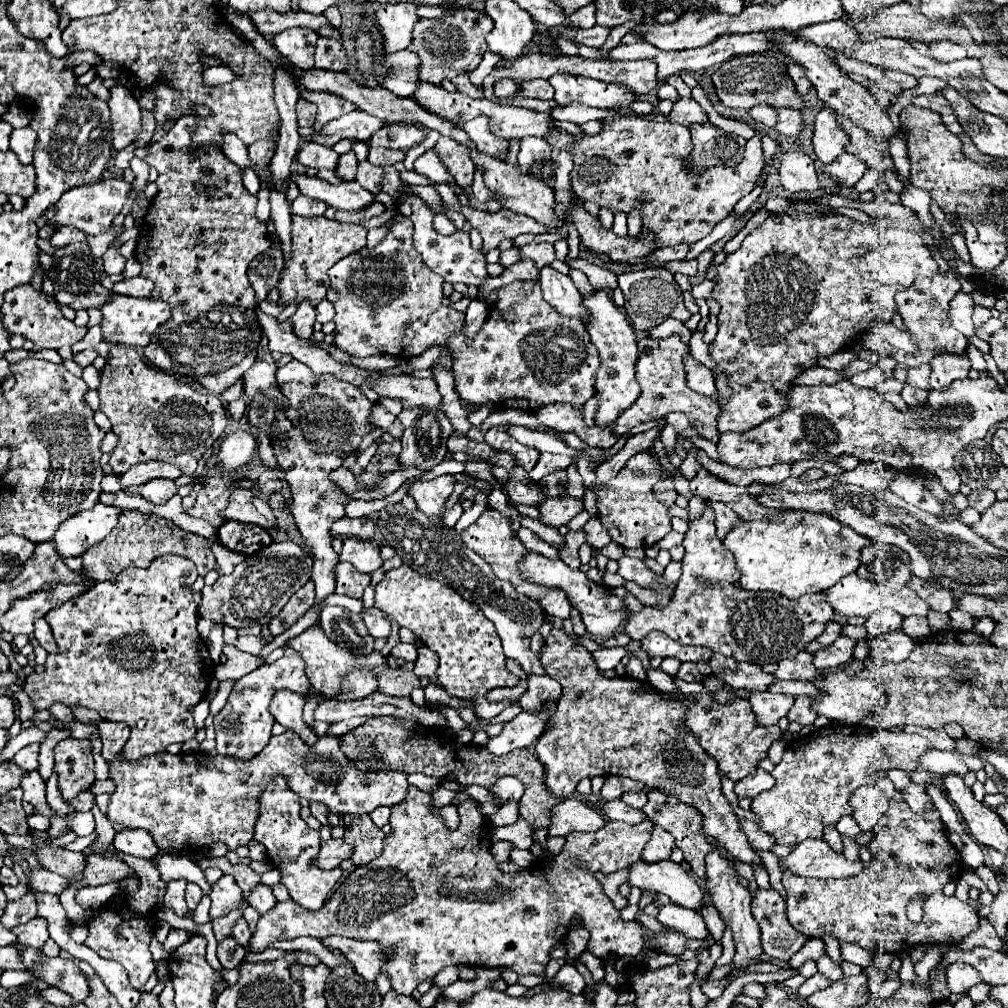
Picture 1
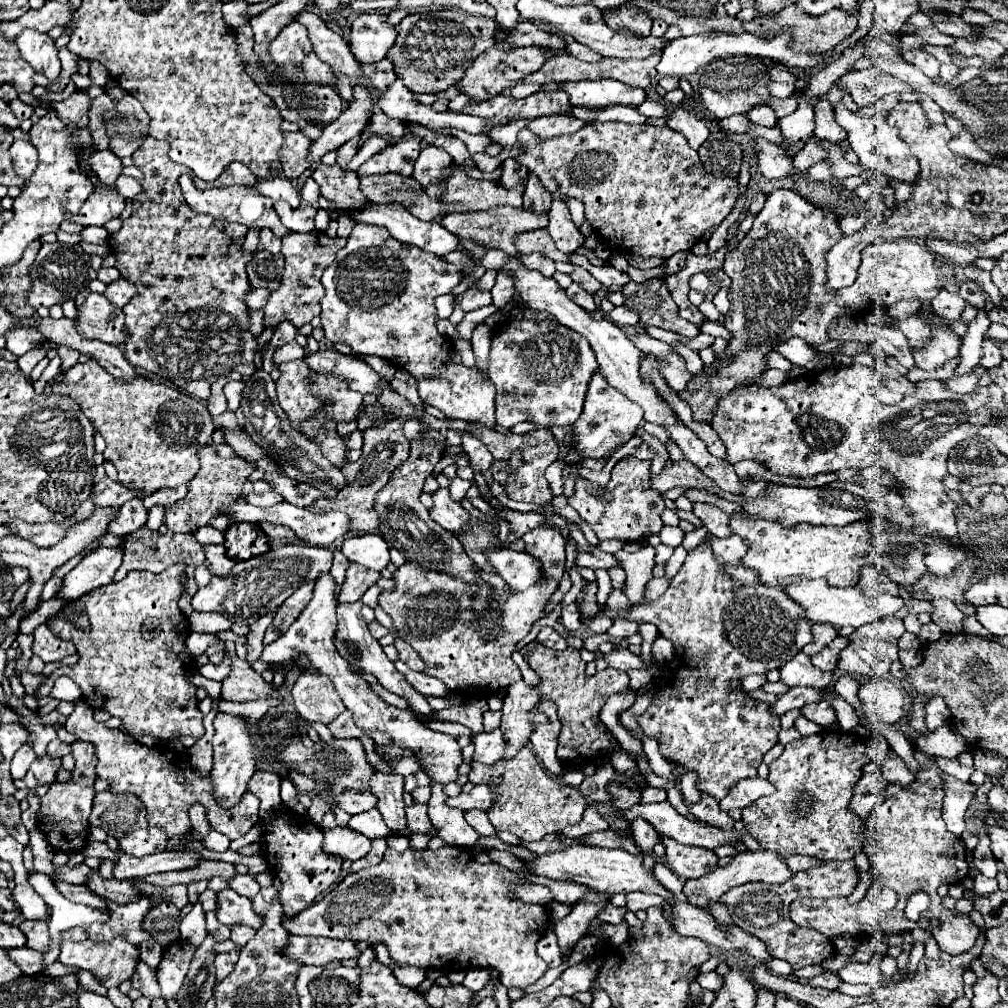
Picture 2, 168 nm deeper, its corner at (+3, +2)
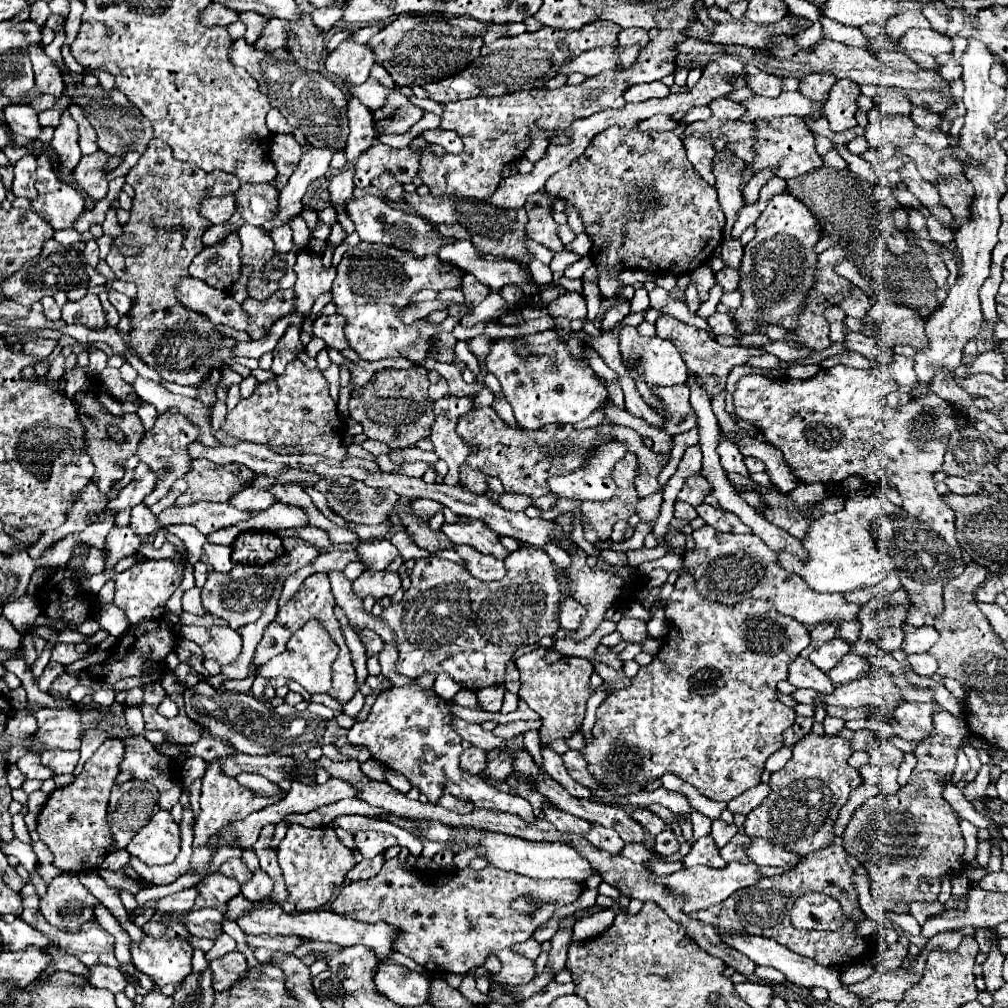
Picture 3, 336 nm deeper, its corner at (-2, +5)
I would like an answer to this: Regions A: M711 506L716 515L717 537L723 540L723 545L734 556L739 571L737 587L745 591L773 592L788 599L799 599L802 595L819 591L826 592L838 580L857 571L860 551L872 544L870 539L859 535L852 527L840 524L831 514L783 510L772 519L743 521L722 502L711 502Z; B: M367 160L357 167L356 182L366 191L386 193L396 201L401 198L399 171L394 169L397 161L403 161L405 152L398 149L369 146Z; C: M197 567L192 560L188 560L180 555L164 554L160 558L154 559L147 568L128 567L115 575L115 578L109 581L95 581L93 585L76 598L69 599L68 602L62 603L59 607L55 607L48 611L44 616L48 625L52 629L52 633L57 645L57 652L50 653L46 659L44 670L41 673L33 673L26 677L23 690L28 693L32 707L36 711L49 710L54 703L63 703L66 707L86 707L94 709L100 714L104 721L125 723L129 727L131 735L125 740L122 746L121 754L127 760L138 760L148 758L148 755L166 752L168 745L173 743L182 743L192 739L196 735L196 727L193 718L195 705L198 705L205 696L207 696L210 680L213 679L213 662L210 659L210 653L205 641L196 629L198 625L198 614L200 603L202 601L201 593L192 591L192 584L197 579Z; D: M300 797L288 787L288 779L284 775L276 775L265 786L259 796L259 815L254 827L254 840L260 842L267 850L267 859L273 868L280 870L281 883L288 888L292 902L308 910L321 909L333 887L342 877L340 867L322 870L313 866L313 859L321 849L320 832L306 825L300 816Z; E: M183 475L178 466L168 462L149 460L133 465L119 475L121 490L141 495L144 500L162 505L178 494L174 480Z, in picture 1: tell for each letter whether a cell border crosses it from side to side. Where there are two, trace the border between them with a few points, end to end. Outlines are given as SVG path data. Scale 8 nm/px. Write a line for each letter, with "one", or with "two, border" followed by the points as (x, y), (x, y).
A: two, border (742, 519), (724, 537), (724, 540)
B: two, border (366, 160), (377, 166), (390, 164), (392, 166)
C: one
D: one
E: two, border (173, 480), (155, 477), (139, 485), (129, 485), (126, 489)

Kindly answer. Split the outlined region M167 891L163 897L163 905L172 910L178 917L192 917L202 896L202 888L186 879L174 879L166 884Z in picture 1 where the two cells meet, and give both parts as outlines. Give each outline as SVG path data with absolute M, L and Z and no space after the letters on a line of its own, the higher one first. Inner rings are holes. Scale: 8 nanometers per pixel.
M174 879L166 884L167 891L163 897L163 905L172 910L178 917L192 917L193 911L188 909L185 892L188 881L186 879Z
M187 883L186 886L186 892L185 892L185 898L186 903L188 904L188 909L190 911L196 910L196 907L199 903L199 901L202 899L202 896L205 895L204 892L202 892L202 888L198 887L198 885L195 885L194 883Z

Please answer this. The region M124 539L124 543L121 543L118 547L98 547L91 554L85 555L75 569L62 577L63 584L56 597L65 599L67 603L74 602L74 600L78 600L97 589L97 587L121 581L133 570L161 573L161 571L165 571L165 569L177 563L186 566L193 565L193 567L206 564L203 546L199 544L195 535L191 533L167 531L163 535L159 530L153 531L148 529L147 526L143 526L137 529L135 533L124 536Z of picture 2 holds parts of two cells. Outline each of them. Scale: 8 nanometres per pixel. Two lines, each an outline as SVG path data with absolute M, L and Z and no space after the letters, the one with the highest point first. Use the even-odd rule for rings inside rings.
M143 526L137 529L135 533L124 536L124 539L124 543L119 545L123 552L122 563L119 570L114 573L114 582L121 581L129 572L133 572L133 570L161 573L161 571L165 571L165 569L177 563L182 563L186 566L193 565L193 567L206 564L203 546L199 544L195 535L191 533L167 531L163 535L159 530L153 531L148 529L147 526Z
M98 547L78 563L75 569L62 577L62 586L56 597L74 602L97 587L114 582L114 573L122 563L121 547Z

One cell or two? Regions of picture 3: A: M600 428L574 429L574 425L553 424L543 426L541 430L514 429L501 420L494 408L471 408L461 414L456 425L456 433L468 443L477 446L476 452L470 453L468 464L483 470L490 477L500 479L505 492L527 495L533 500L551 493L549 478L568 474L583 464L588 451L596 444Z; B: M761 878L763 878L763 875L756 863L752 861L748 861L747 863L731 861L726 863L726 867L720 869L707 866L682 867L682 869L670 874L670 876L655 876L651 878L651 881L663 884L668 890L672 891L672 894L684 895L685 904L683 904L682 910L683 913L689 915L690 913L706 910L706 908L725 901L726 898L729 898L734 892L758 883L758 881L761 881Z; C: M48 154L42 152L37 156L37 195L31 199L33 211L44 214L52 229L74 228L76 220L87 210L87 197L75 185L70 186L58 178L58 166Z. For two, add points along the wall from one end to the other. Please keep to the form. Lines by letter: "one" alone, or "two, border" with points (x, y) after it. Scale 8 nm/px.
A: one
B: one
C: one

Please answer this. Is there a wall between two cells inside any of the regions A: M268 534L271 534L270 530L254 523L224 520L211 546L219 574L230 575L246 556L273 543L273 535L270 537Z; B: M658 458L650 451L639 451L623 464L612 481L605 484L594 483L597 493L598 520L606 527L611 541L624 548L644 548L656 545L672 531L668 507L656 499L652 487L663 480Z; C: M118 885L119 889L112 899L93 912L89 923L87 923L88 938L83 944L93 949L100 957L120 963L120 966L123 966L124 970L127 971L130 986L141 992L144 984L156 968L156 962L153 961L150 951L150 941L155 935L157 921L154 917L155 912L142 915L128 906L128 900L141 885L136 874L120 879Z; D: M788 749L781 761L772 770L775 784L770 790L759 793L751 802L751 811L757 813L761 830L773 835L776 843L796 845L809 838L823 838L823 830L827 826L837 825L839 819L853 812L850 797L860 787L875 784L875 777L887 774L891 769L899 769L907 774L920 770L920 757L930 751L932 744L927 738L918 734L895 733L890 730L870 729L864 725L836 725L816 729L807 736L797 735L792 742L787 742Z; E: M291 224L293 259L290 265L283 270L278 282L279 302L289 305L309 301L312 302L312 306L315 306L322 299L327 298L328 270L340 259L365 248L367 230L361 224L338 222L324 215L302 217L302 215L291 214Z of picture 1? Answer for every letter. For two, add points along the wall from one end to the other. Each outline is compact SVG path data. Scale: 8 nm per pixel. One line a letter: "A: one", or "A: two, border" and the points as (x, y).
A: two, border (216, 540), (231, 549), (245, 556)
B: one
C: one
D: one
E: one

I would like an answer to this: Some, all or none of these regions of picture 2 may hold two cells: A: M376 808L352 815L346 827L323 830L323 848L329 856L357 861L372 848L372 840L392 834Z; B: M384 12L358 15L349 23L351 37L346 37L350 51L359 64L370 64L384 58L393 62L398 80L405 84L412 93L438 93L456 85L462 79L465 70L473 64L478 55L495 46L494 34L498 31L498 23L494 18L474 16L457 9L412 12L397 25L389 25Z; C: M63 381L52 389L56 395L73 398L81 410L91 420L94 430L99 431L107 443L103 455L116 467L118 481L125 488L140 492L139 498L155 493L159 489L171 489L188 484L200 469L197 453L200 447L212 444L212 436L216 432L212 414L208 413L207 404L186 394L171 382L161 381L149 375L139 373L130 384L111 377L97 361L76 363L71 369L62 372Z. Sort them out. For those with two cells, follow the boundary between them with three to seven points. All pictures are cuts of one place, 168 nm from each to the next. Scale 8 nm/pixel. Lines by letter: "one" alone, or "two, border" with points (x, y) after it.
A: two, border (346, 827), (349, 826), (372, 839)
B: two, border (394, 26), (396, 37), (384, 55), (385, 57)
C: one

